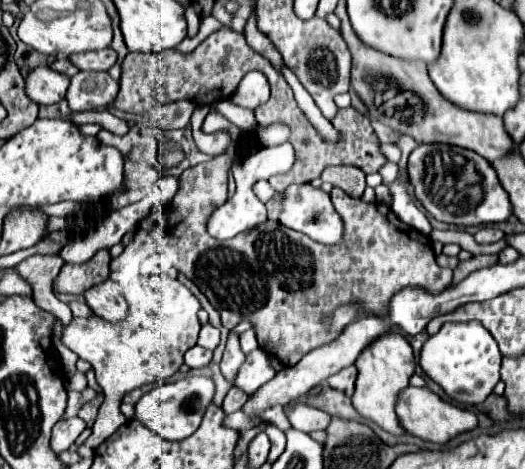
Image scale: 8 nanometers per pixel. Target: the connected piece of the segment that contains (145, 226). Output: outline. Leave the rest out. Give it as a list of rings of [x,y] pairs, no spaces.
[[[220,154],[208,162],[202,162],[194,168],[184,170],[178,176],[178,192],[174,194],[166,216],[158,216],[158,210],[154,214],[148,214],[138,224],[132,242],[116,258],[110,256],[108,248],[102,248],[88,262],[64,264],[60,268],[60,274],[56,276],[56,282],[52,284],[52,290],[56,294],[58,292],[84,294],[88,288],[104,282],[107,278],[120,286],[126,300],[128,292],[134,292],[134,288],[140,288],[142,276],[144,278],[157,276],[157,274],[144,274],[142,270],[144,262],[154,254],[158,254],[162,260],[169,256],[174,259],[173,266],[176,270],[182,272],[186,278],[190,278],[210,300],[210,304],[220,312],[222,324],[226,328],[234,328],[240,320],[250,320],[258,336],[258,346],[266,354],[276,356],[284,366],[294,366],[300,362],[302,356],[306,356],[306,352],[332,342],[344,330],[344,326],[356,318],[356,306],[352,304],[362,304],[366,312],[376,314],[376,312],[384,312],[392,296],[406,286],[428,288],[428,292],[442,292],[452,282],[452,270],[440,268],[436,264],[436,256],[428,236],[400,222],[386,204],[382,202],[372,204],[372,202],[350,198],[340,188],[332,188],[330,192],[332,204],[344,222],[344,240],[340,244],[326,246],[326,244],[314,242],[312,238],[296,230],[290,230],[274,220],[266,220],[264,224],[232,240],[222,242],[222,240],[210,238],[206,232],[206,204],[222,204],[222,188],[228,188],[230,166],[232,166],[230,156]]]

